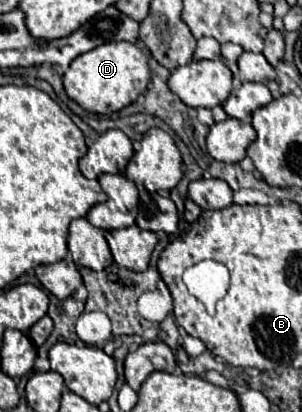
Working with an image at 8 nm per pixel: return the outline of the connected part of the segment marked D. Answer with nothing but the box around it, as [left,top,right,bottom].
[63,41,151,115]

